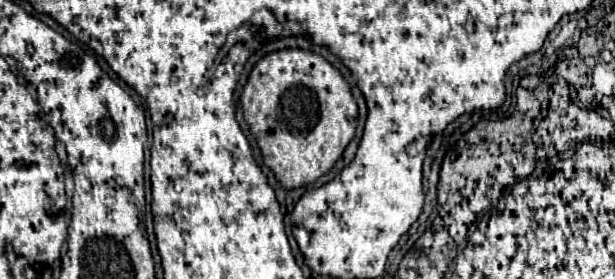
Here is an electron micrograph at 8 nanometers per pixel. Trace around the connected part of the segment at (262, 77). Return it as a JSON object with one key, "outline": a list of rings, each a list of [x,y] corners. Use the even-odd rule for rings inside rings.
{"outline":[[[279,50],[267,54],[263,60],[257,62],[249,80],[241,94],[241,108],[247,122],[249,116],[249,130],[261,148],[263,164],[275,174],[283,188],[293,190],[307,184],[313,184],[319,176],[329,172],[335,162],[341,158],[345,146],[355,136],[357,126],[357,104],[351,96],[351,88],[345,78],[335,70],[323,56],[307,50]]]}

